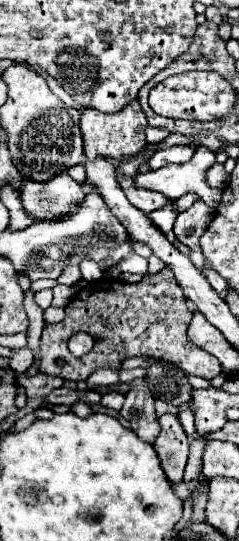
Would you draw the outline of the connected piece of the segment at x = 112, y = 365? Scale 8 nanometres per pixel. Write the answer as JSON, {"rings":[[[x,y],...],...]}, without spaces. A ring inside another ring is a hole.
{"rings":[[[164,268],[156,274],[146,274],[136,284],[124,284],[116,280],[88,282],[66,306],[64,320],[44,328],[38,354],[38,372],[78,382],[88,380],[88,376],[100,368],[120,370],[124,358],[150,356],[168,360],[188,374],[212,380],[222,372],[222,366],[212,354],[188,340],[186,330],[192,316],[192,310],[186,306],[186,296],[180,284],[176,284],[176,276],[170,268]],[[76,332],[86,332],[94,338],[94,348],[82,358],[72,358],[66,346],[68,338]]]}

